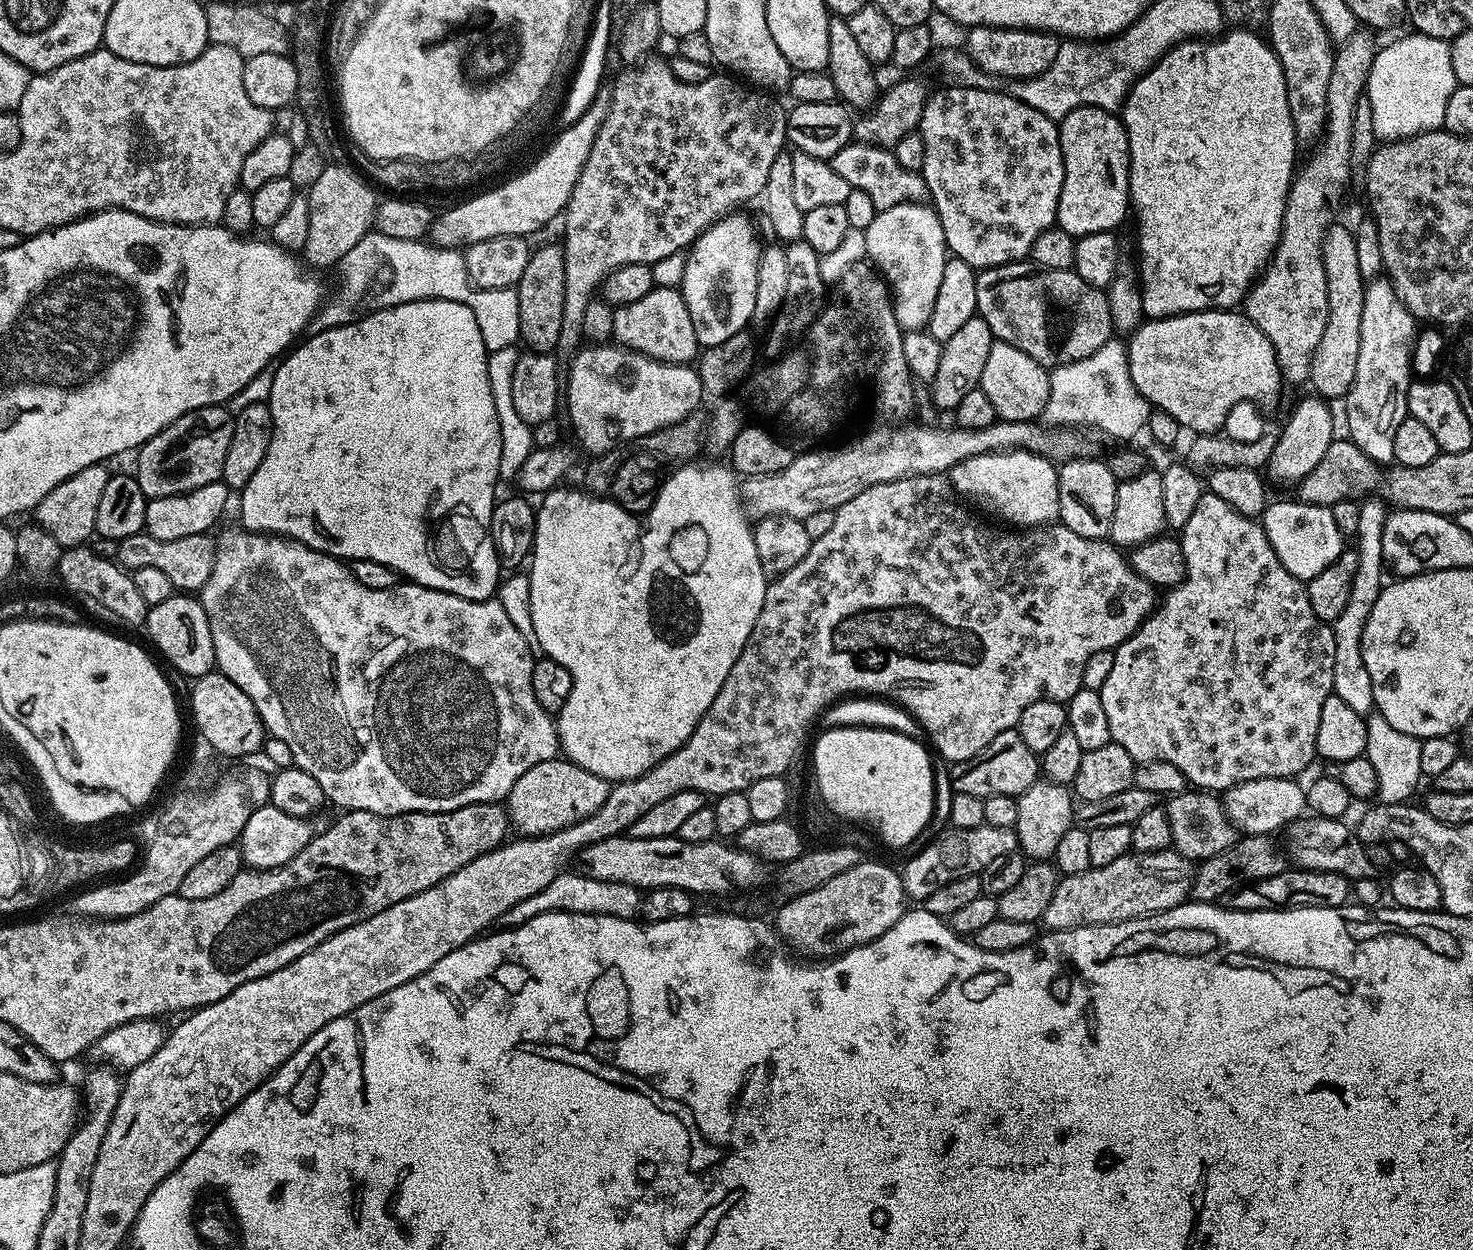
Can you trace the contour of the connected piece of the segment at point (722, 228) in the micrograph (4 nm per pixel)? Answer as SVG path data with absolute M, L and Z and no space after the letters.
M729 214L711 224L687 249L682 291L701 349L718 346L752 324L762 243L748 216Z

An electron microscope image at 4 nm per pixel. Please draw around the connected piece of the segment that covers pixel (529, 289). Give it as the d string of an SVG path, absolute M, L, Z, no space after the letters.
M559 243L556 244L544 244L540 249L533 251L528 257L526 262L526 270L522 270L522 278L520 283L515 287L518 294L518 318L520 319L520 340L523 343L528 343L527 347L534 352L547 352L551 353L556 347L558 342L558 333L562 330L562 310L564 309L564 303L566 302L566 270L564 269L564 249Z

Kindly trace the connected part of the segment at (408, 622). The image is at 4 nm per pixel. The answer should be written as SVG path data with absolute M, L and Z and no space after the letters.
M235 527L215 537L213 569L198 593L202 610L206 610L210 622L210 638L214 638L216 668L254 702L267 735L290 746L293 765L306 770L310 778L318 778L318 786L322 786L325 797L331 803L333 800L340 810L401 816L404 812L449 812L471 804L500 802L507 798L514 782L518 782L530 766L557 759L561 746L556 720L542 710L538 698L534 698L534 654L530 646L526 646L526 638L522 638L514 622L510 622L506 610L502 610L499 599L463 600L449 592L411 582L401 582L386 590L370 590L370 586L358 582L345 561L335 556L327 556L325 552L286 536Z

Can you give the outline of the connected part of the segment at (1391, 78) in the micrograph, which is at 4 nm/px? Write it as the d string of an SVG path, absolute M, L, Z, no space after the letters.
M1419 34L1404 36L1401 40L1392 40L1381 47L1370 66L1366 97L1373 111L1373 132L1377 141L1409 140L1423 132L1434 132L1444 127L1446 118L1446 102L1450 102L1450 94L1454 87L1452 79L1452 53L1449 41L1430 38Z

